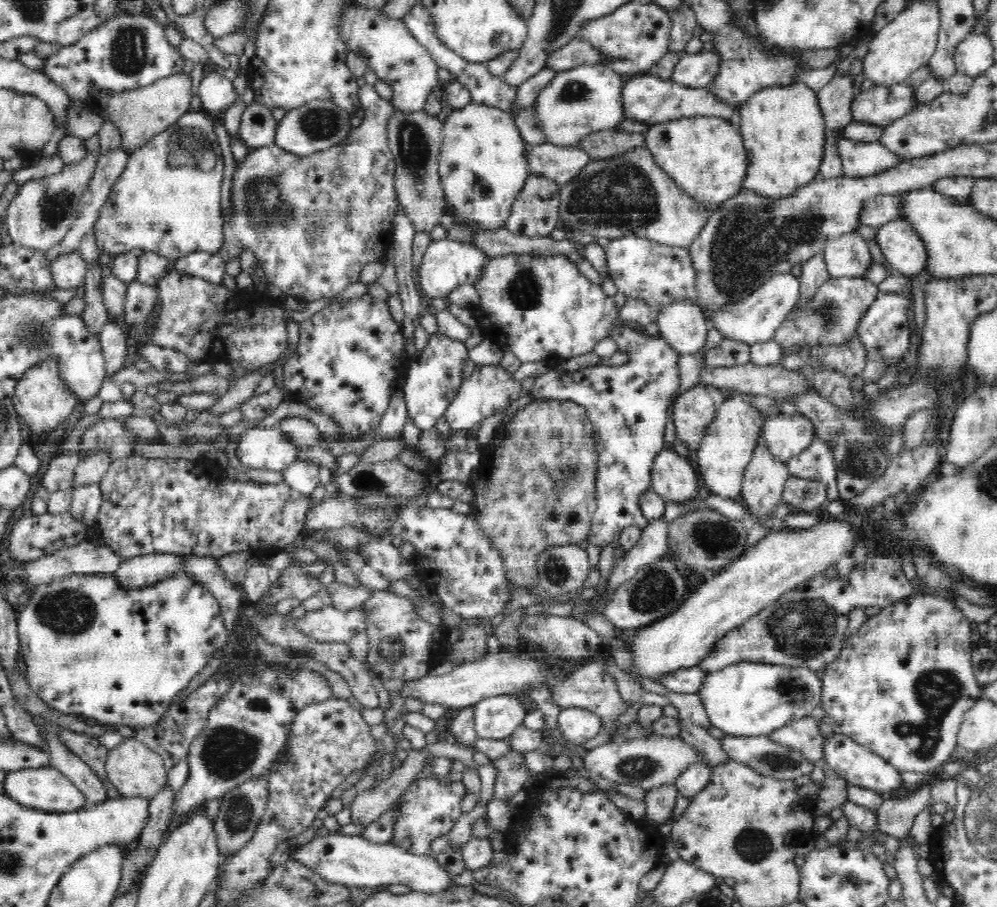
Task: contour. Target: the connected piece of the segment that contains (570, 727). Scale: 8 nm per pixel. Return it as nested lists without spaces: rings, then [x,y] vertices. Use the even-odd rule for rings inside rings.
[[[566,708],[561,710],[557,726],[567,746],[576,747],[600,732],[602,720],[584,708]]]

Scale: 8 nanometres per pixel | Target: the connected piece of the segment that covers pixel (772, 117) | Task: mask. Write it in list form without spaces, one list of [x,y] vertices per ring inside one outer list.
[[[804,81],[798,82],[798,86],[771,86],[770,90],[757,91],[758,94],[754,94],[754,98],[750,98],[746,106],[742,106],[736,120],[749,157],[749,169],[743,189],[767,198],[767,201],[776,202],[792,197],[802,186],[812,184],[819,177],[828,129],[824,124],[824,115],[818,107],[816,92],[806,86]]]

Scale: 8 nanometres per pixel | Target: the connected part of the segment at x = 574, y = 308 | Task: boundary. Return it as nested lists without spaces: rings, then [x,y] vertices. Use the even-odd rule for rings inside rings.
[[[536,253],[528,254],[506,254],[497,257],[491,257],[486,264],[484,264],[482,270],[482,276],[474,282],[474,287],[478,290],[478,295],[480,296],[480,308],[484,314],[488,314],[488,318],[498,326],[498,330],[504,334],[506,338],[506,348],[512,354],[516,355],[518,360],[521,362],[540,362],[548,356],[560,356],[560,358],[572,358],[572,356],[580,356],[580,354],[586,354],[594,350],[594,346],[604,340],[608,336],[608,330],[615,326],[616,321],[619,319],[620,310],[616,306],[616,300],[612,296],[607,296],[606,292],[602,289],[602,285],[594,283],[586,277],[583,273],[566,255],[556,254],[556,255],[537,255]]]

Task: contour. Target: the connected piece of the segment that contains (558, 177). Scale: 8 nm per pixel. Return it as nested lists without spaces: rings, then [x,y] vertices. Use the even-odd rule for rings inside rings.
[[[525,143],[525,150],[528,152],[530,174],[548,178],[560,186],[576,178],[586,164],[596,159],[578,146]]]

